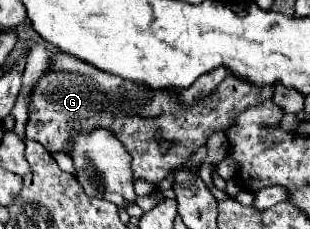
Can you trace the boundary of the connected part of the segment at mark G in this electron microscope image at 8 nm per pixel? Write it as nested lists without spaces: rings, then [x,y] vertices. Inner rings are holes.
[[[59,52],[51,58],[51,70],[33,90],[25,136],[43,144],[49,152],[67,152],[67,134],[71,130],[91,130],[97,126],[109,128],[133,156],[133,176],[157,184],[171,168],[177,168],[205,144],[211,132],[227,132],[227,128],[235,124],[239,112],[245,112],[271,96],[273,88],[255,88],[253,84],[227,76],[211,96],[195,106],[183,108],[169,90],[151,90],[141,84],[131,84],[131,80],[111,76],[75,56]],[[157,138],[173,140],[177,146],[167,154],[161,154]]]

